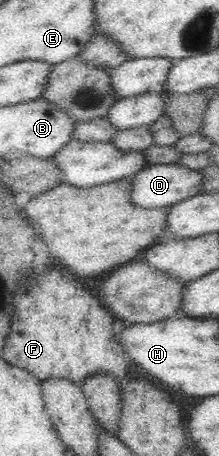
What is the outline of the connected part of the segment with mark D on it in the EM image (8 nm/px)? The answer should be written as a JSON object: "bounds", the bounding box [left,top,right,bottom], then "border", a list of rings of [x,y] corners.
{"bounds":[130,164,201,208],"border":[[[175,164],[144,166],[130,178],[132,206],[167,208],[199,193],[201,174]]]}

